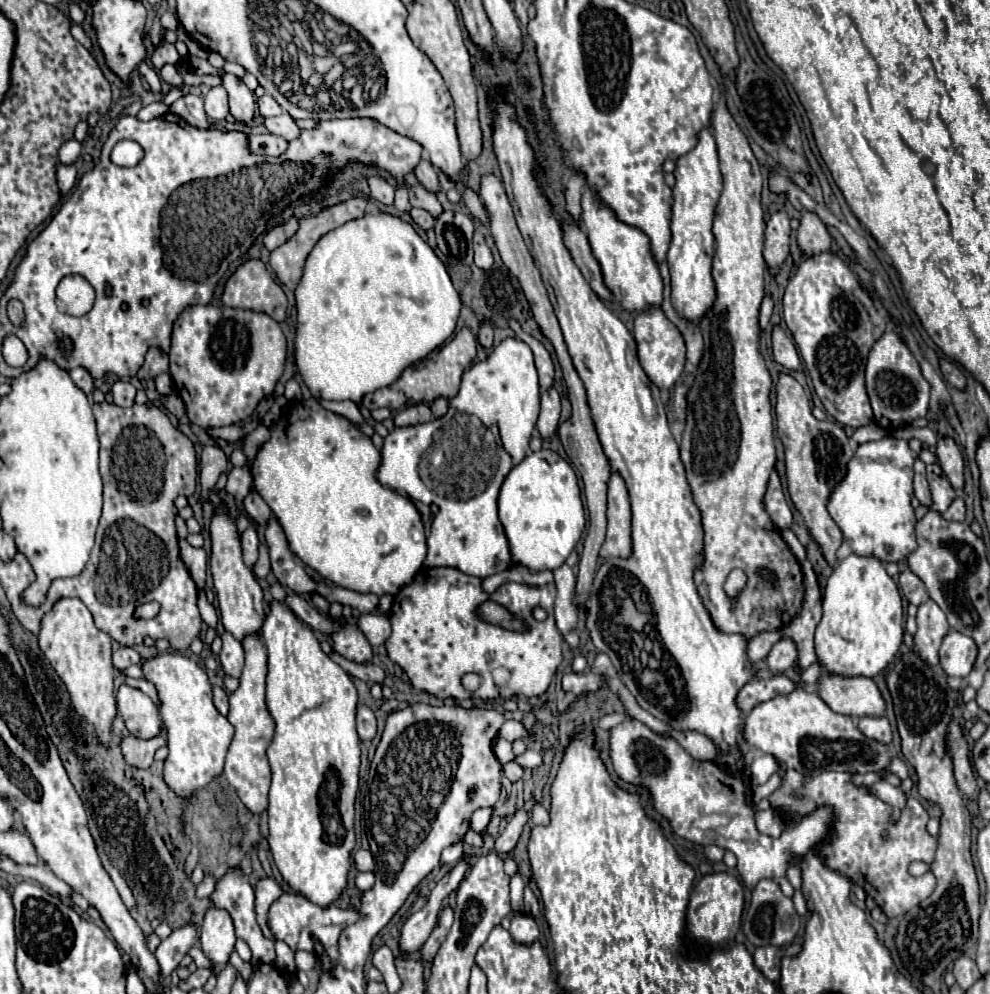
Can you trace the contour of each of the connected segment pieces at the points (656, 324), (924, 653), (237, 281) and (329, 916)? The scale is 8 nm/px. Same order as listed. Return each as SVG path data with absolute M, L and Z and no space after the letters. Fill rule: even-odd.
M647 306L643 312L635 316L635 342L637 342L637 354L643 370L647 372L649 380L657 388L671 388L685 366L685 340L679 332L679 328L669 322L661 306Z
M933 600L921 604L917 612L915 648L919 650L921 658L925 658L925 662L929 662L931 666L939 664L939 646L947 632L949 624L945 612Z
M257 258L243 262L225 282L221 302L231 308L247 308L269 314L283 322L287 310L287 296L271 278L265 264Z
M285 892L281 898L277 898L269 908L269 928L277 940L283 940L289 944L291 950L305 950L315 952L315 940L321 944L323 952L327 952L331 946L337 944L337 938L341 930L357 920L355 910L341 910L337 906L319 906L307 900L301 894Z

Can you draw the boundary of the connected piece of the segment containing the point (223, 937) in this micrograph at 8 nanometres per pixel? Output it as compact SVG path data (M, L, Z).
M217 906L207 908L199 942L203 954L211 962L221 964L229 960L229 954L235 946L235 930L233 930L231 914L225 908L217 908Z

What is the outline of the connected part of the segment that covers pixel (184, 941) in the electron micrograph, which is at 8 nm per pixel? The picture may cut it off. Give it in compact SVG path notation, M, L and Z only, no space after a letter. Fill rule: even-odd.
M185 926L181 930L173 930L171 936L159 944L159 948L155 950L155 956L161 966L163 978L167 978L179 966L179 962L189 952L189 948L195 944L195 940L197 940L195 928Z

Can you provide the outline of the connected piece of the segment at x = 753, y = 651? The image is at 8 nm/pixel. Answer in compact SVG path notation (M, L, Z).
M769 630L763 634L757 634L749 640L747 646L747 656L751 658L751 662L759 662L763 658L767 658L769 650L773 648L773 644L781 638L781 630Z

